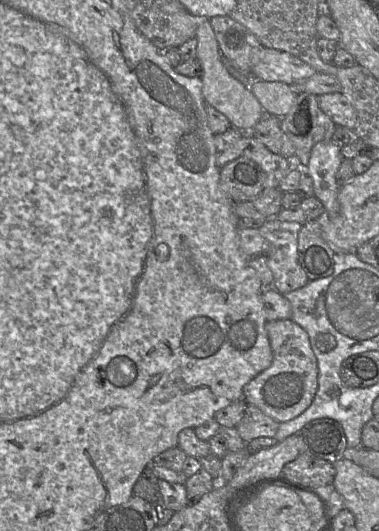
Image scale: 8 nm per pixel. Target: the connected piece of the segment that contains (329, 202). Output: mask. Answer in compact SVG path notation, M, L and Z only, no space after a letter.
M332 141L315 144L304 170L313 180L314 196L322 202L329 217L336 217L340 212L338 193L342 186L336 181L337 171L343 161L340 150Z

